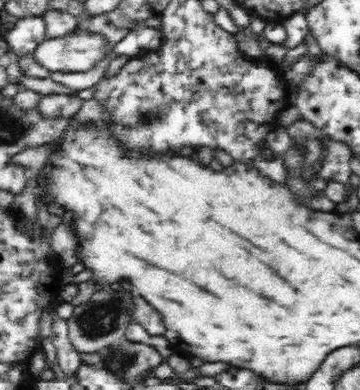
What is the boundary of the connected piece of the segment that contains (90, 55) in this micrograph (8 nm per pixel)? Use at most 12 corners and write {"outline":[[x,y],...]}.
{"outline":[[75,28],[45,39],[36,61],[49,72],[87,72],[106,58],[104,34]]}

